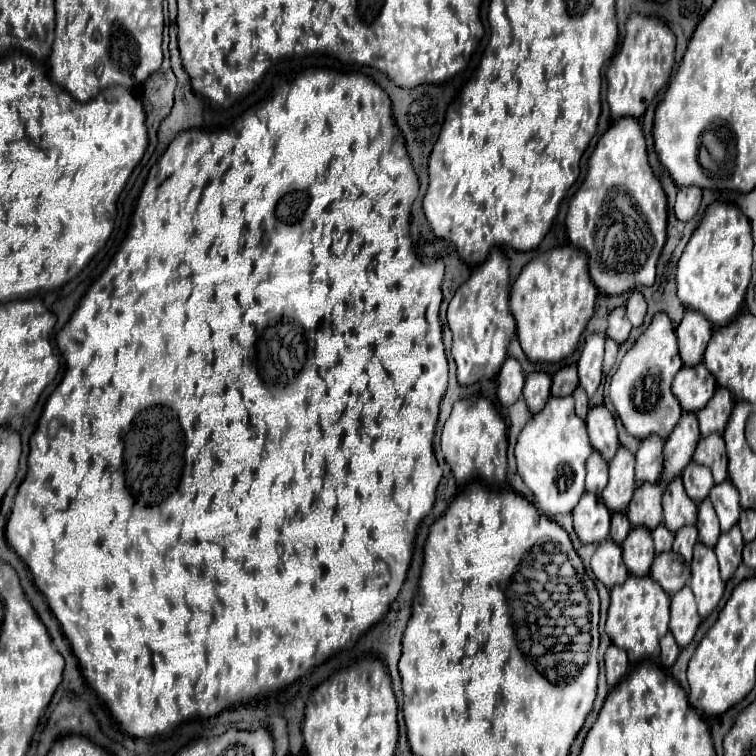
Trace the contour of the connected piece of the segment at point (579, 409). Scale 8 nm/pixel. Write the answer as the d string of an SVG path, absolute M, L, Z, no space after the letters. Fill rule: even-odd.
M578 387L578 389L574 391L574 399L576 399L576 415L578 415L580 419L586 419L588 409L590 409L590 405L588 405L588 397L586 397L586 391L582 391L582 387Z

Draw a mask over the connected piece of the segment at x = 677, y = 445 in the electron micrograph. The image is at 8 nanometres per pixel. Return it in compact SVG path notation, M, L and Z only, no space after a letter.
M682 413L678 427L664 441L664 469L660 475L660 483L668 485L676 477L682 475L686 465L692 461L696 443L700 439L700 429L694 413Z

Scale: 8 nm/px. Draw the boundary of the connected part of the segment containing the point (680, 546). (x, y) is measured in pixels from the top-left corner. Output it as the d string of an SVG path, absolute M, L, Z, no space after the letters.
M686 525L686 527L682 527L682 529L676 533L672 551L674 551L676 555L680 555L686 565L690 565L690 561L692 561L692 551L694 551L696 541L698 541L698 531L696 531L696 527L694 527L694 525Z

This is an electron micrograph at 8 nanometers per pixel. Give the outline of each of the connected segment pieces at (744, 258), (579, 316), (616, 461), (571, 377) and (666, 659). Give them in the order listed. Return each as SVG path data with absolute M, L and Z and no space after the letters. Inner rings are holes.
M730 203L708 205L700 225L678 261L676 283L682 305L702 311L702 315L706 315L714 327L730 323L738 315L752 279L752 247L750 221L738 207Z
M570 245L556 247L556 249L546 251L544 255L534 257L530 263L526 263L516 283L512 285L512 293L510 293L510 311L516 319L516 335L526 357L532 363L556 363L572 355L594 313L596 295L598 291L588 273L588 257L584 251L576 247L570 247Z
M620 447L616 457L610 461L610 481L600 497L608 511L626 513L634 489L634 455L626 447Z
M568 365L560 369L552 377L552 395L554 397L566 397L572 395L572 391L578 387L578 371L574 365Z
M666 633L664 639L662 639L662 643L660 643L660 647L662 647L662 655L660 655L662 667L664 667L664 669L670 669L670 667L674 665L674 661L676 661L678 653L680 653L680 647L676 645L674 635L672 635L672 633Z

